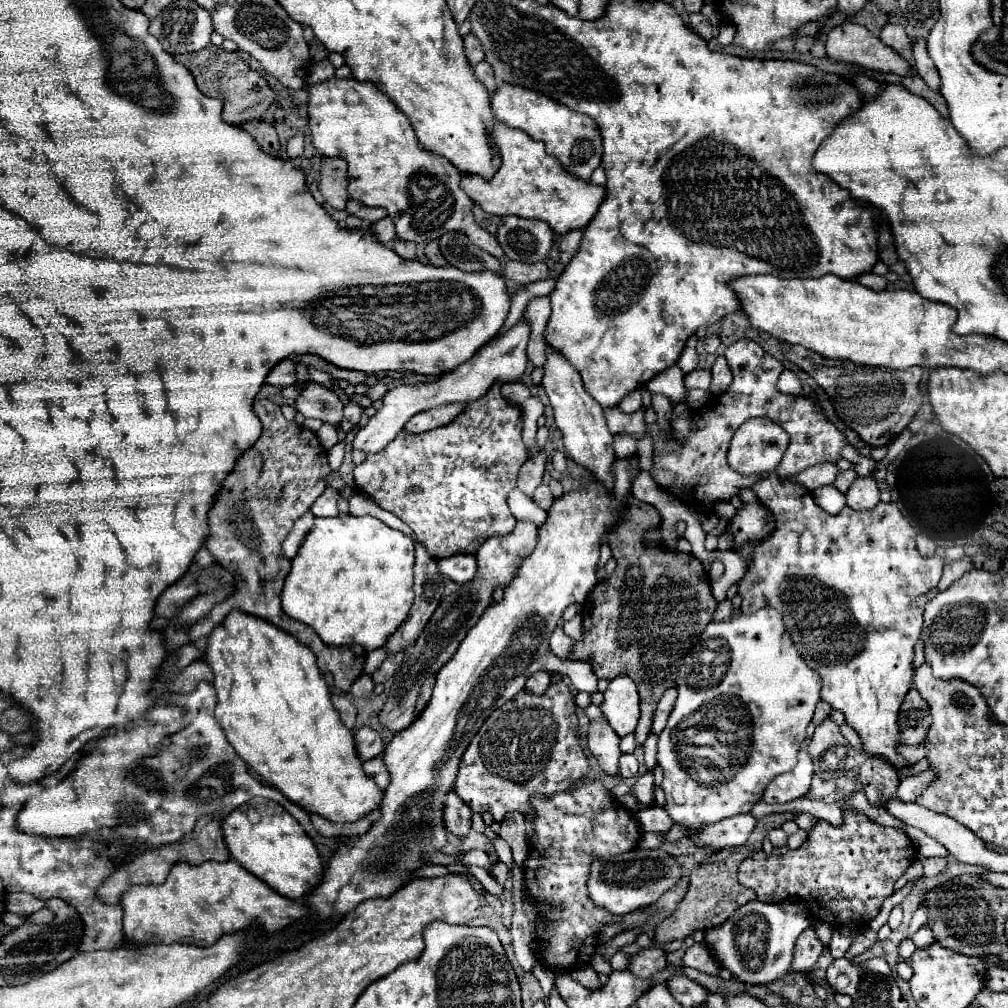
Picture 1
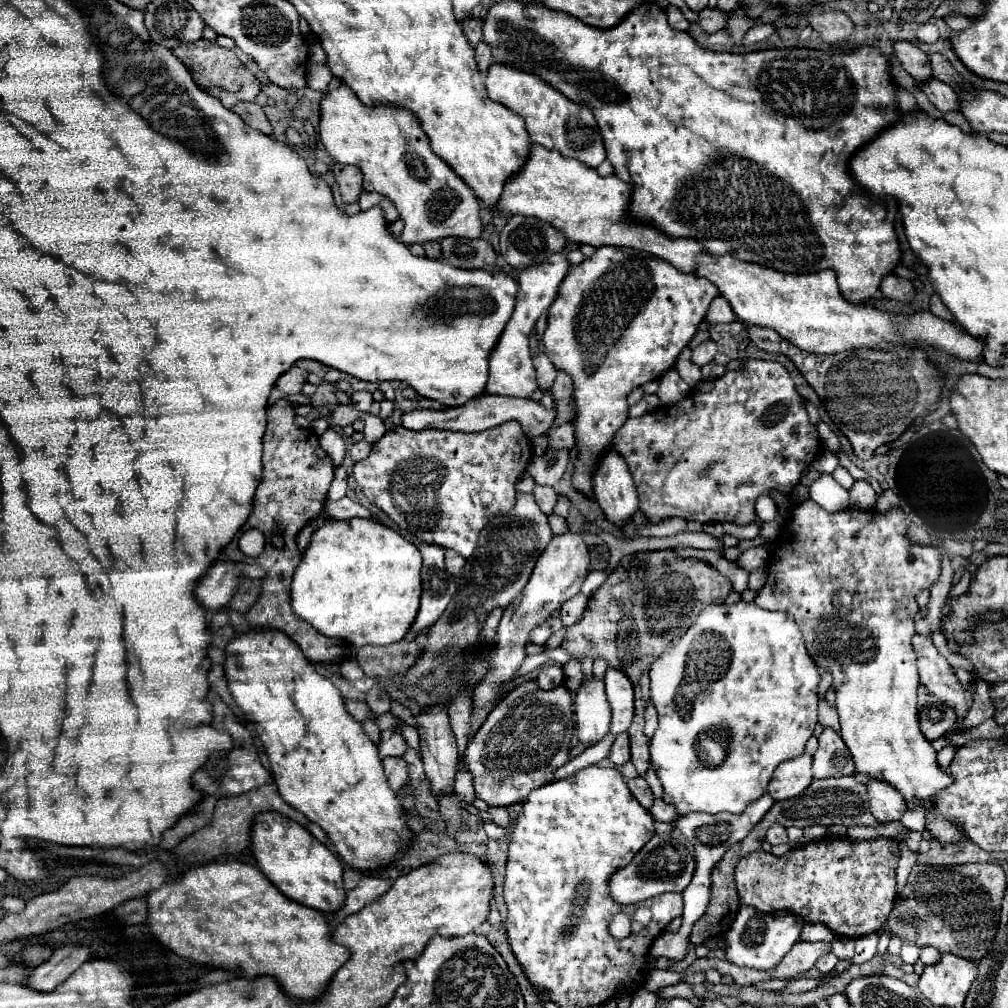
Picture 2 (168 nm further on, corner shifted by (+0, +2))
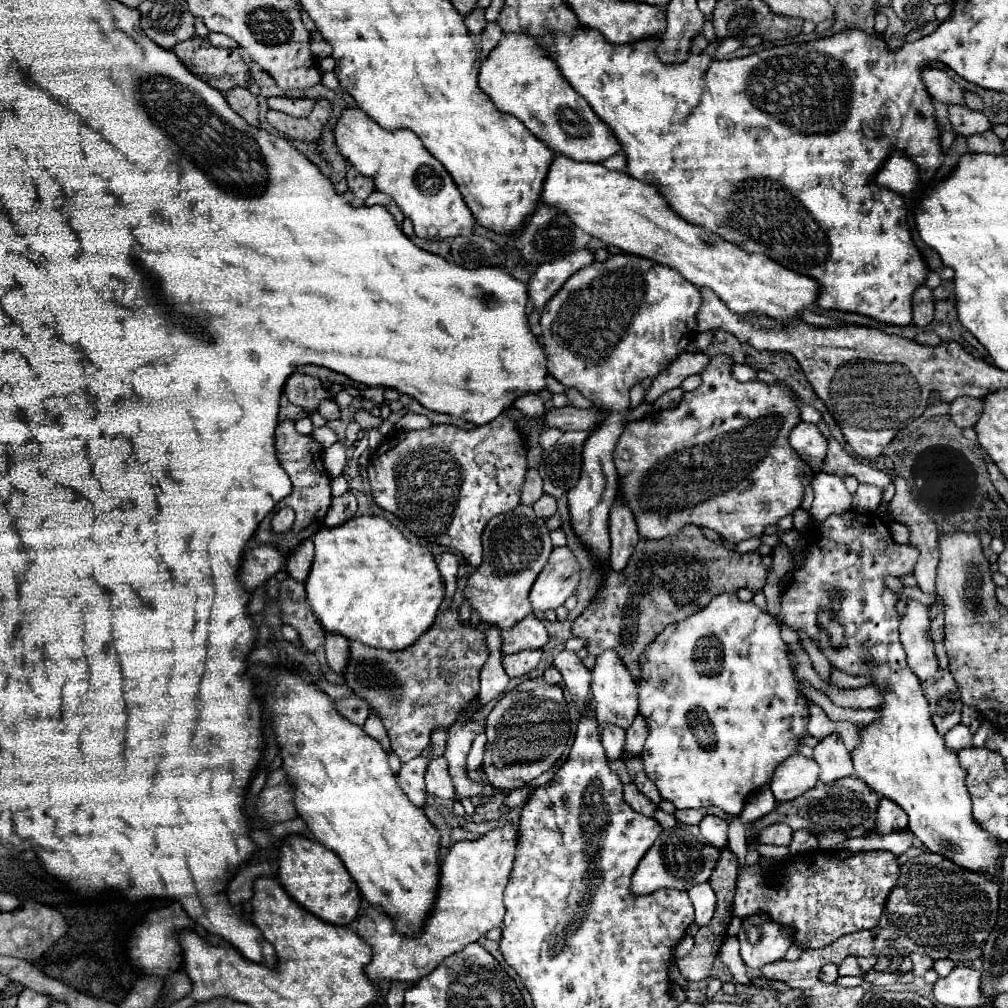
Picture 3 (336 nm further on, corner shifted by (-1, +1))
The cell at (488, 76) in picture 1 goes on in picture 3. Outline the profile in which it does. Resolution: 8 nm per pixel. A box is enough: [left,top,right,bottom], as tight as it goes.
[481,22,503,58]

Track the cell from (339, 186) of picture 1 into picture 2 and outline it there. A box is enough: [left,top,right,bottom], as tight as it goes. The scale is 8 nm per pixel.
[334,163,362,203]

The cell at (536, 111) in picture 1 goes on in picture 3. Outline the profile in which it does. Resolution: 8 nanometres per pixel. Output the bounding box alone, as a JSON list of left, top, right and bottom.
[479,32,621,162]

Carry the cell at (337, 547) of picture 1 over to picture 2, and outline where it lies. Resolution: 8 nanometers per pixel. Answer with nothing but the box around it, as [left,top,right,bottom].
[292,519,422,649]

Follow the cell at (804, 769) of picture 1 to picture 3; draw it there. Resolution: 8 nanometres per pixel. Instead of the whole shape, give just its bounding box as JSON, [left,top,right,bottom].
[771,754,819,802]

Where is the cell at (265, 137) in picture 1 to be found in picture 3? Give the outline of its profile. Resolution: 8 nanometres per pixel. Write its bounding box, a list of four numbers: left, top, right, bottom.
[225,88,259,126]

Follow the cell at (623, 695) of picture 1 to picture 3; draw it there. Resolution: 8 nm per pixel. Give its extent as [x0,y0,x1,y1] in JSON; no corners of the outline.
[593,650,639,728]

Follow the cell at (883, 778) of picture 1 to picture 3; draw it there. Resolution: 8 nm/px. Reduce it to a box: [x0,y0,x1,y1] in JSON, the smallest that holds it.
[875,798,907,834]

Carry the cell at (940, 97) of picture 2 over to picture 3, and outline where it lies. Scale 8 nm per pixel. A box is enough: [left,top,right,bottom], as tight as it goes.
[947,104,991,136]

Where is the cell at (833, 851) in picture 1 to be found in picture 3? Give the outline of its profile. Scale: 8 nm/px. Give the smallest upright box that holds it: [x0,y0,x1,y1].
[733,850,897,948]

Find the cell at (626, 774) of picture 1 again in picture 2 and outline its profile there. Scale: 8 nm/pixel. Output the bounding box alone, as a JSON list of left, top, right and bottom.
[610,733,630,765]

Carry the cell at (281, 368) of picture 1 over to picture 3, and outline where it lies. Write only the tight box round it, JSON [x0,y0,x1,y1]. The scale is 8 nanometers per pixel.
[285,374,329,412]

